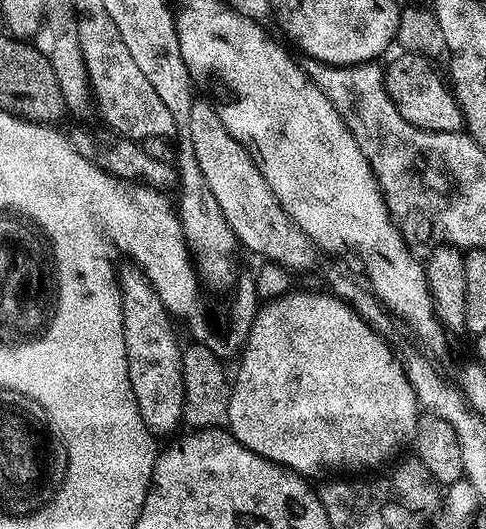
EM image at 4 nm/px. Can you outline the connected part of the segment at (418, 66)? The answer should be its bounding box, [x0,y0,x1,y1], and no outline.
[384,50,464,132]

